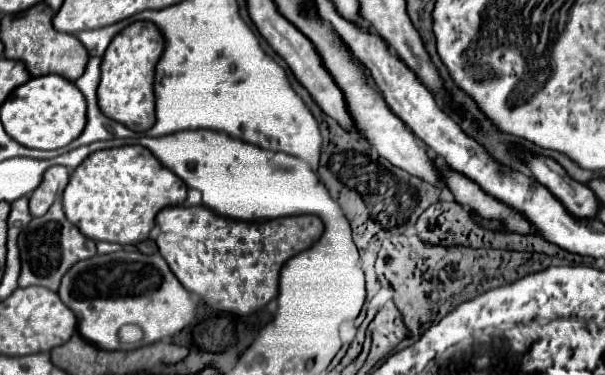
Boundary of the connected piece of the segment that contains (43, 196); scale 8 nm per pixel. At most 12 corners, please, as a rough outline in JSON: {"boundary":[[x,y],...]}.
{"boundary":[[51,166],[29,196],[33,216],[43,216],[63,196],[69,182],[65,166]]}

